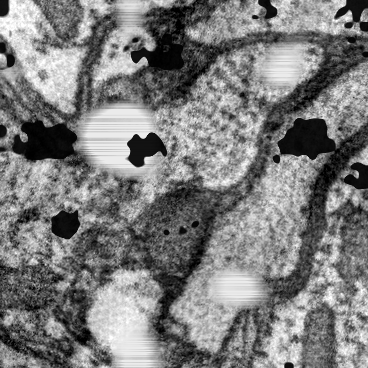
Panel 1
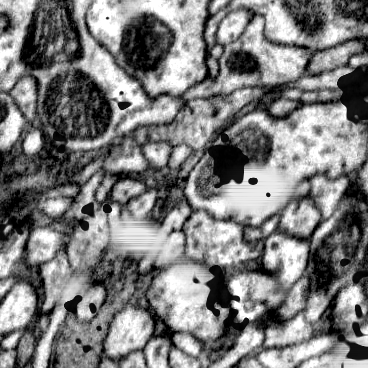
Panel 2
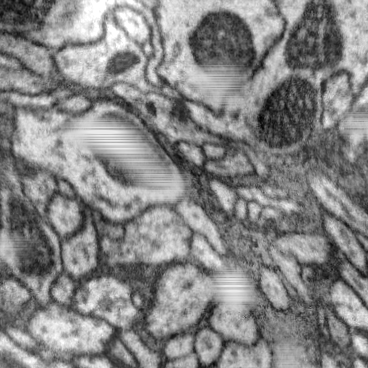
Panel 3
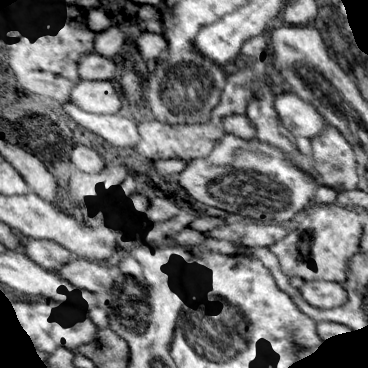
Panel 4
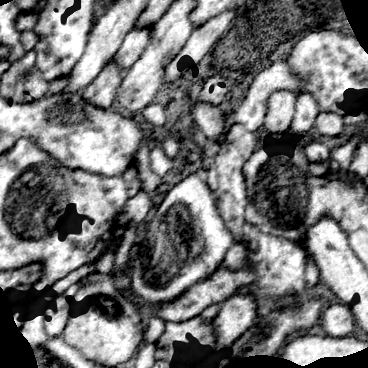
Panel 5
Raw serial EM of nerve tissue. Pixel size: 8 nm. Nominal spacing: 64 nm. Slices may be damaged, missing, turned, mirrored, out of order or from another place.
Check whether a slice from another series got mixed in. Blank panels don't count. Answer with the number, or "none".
1

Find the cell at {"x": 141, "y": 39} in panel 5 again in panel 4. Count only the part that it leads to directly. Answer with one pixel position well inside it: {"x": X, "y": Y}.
{"x": 51, "y": 256}

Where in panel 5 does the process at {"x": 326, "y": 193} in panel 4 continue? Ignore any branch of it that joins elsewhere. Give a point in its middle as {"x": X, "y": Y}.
{"x": 154, "y": 330}

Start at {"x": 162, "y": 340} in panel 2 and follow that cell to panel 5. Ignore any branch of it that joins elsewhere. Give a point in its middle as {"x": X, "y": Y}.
{"x": 306, "y": 107}

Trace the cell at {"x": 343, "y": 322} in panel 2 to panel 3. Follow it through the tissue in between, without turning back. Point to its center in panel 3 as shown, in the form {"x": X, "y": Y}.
{"x": 7, "y": 294}

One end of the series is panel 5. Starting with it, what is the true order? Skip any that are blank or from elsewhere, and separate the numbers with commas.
5, 4, 3, 2

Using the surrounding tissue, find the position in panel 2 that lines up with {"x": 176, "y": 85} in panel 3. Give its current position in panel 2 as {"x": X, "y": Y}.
{"x": 191, "y": 85}

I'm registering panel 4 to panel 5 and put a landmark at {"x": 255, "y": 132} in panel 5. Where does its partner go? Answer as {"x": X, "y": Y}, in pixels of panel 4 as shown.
{"x": 132, "y": 123}

